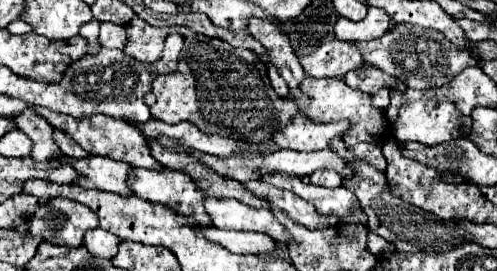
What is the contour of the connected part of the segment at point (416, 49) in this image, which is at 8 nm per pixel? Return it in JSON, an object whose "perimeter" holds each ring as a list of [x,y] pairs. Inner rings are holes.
{"perimeter":[[[396,25],[380,39],[356,43],[364,53],[364,61],[382,69],[384,73],[404,81],[412,89],[432,89],[448,83],[456,73],[470,65],[478,65],[478,59],[468,51],[454,47],[442,33],[434,29],[422,29],[416,25]]]}

